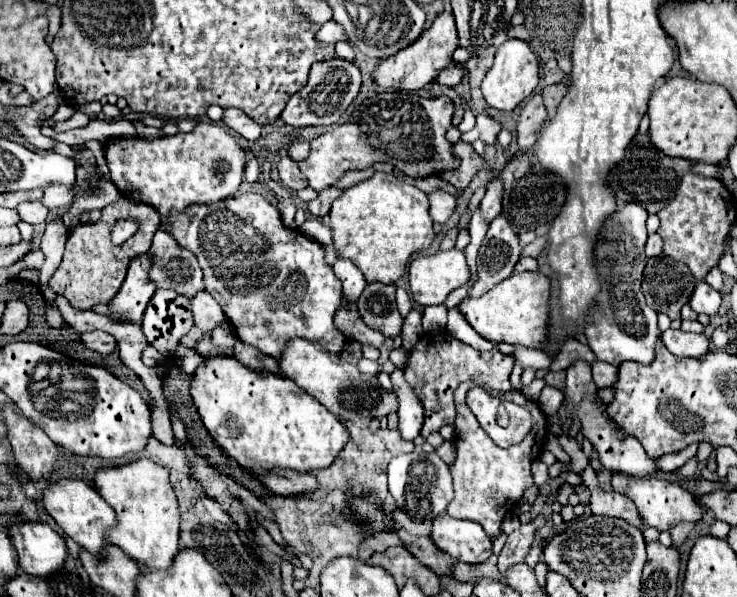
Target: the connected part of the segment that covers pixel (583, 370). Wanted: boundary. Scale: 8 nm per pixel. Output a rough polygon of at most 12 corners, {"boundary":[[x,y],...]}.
{"boundary":[[588,362],[566,368],[570,422],[604,468],[662,474],[634,436],[608,418]]}

